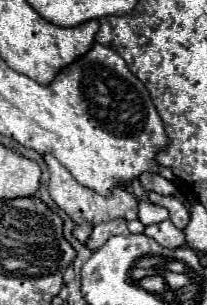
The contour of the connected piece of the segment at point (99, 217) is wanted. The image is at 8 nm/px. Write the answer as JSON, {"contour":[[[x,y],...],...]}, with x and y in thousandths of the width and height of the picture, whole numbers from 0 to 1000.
{"contour":[[[213,505],[213,531],[232,538],[232,557],[242,557],[242,603],[232,603],[242,643],[357,721],[357,734],[406,734],[406,728],[483,734],[551,715],[618,715],[618,721],[667,715],[667,656],[599,610],[560,610],[522,643],[483,643],[473,630],[377,603],[348,584],[348,570],[251,505]]]}

